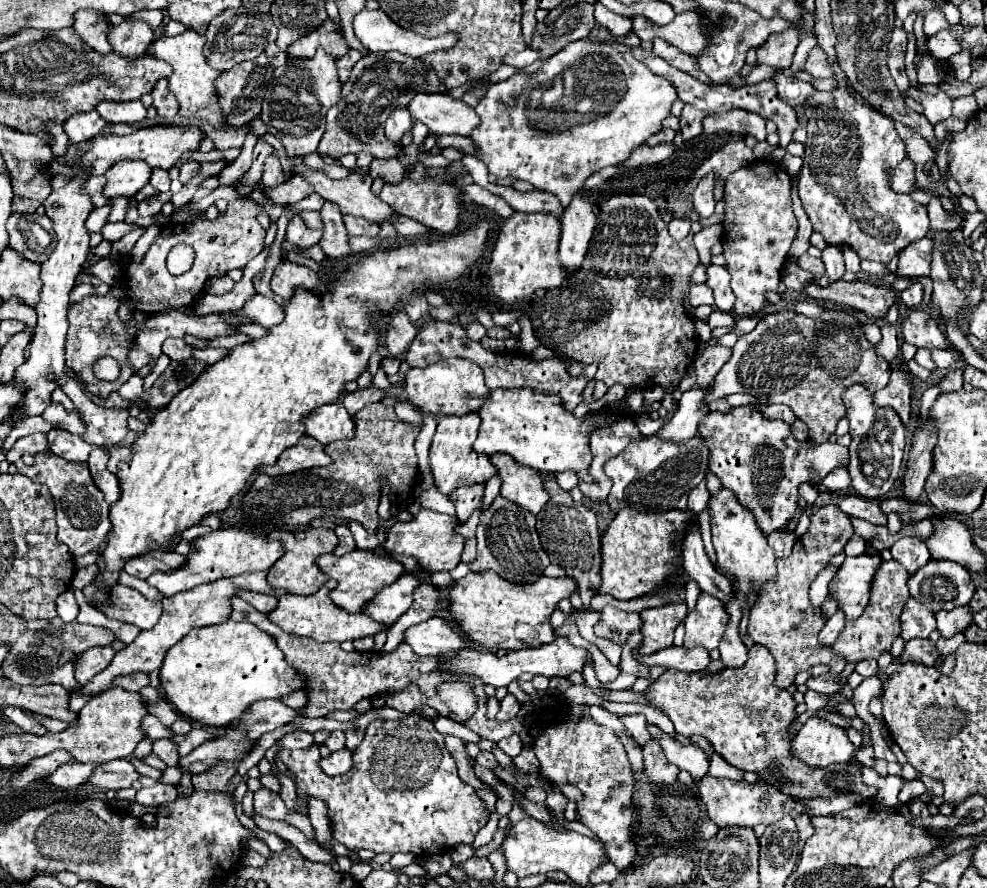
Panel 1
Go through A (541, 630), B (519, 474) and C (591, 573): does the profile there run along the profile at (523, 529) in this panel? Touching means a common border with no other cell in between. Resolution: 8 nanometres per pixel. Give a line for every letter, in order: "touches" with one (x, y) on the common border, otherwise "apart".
A: touches (506, 577)
B: touches (517, 504)
C: touches (540, 541)

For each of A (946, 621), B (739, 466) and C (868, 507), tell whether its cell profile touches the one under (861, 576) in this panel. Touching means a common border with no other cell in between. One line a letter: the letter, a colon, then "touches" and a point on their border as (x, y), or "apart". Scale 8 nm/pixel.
A: apart
B: apart
C: apart

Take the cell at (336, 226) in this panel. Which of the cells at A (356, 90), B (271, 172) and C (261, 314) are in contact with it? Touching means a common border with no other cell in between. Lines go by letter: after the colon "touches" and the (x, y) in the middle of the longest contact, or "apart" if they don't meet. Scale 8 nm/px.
A: apart
B: apart
C: apart

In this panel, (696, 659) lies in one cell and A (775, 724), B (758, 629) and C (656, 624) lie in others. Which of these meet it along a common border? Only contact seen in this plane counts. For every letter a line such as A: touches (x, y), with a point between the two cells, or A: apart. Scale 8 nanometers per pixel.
A: touches (685, 670)
B: apart
C: touches (654, 651)

